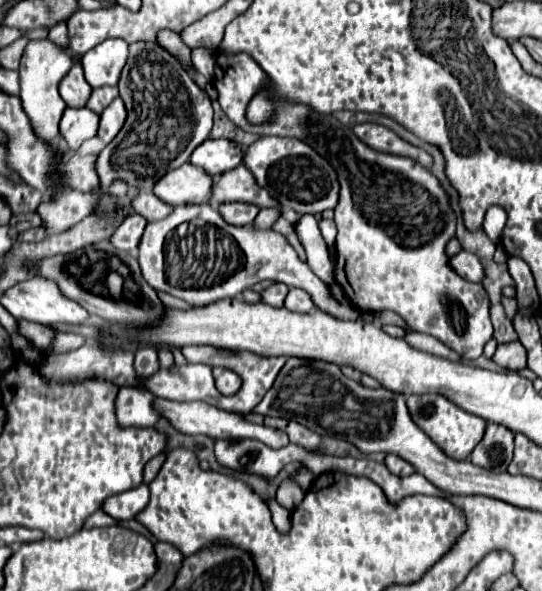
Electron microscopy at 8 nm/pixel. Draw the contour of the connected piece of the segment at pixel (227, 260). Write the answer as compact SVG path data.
M208 203L174 207L166 219L148 223L140 241L138 261L150 287L168 291L190 305L206 305L224 297L236 297L260 281L280 281L288 287L308 291L316 307L338 319L354 321L358 317L354 307L340 305L332 299L328 285L322 283L304 261L300 261L284 235L272 229L260 231L252 225L234 227Z

